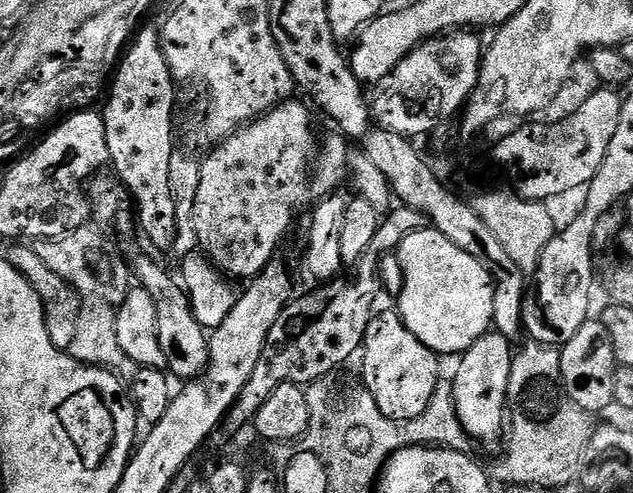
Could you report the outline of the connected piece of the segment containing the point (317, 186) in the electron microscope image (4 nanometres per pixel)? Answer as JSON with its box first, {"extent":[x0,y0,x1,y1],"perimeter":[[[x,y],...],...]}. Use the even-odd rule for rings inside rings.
{"extent":[191,98,391,278],"perimeter":[[[294,98],[286,100],[284,104],[280,104],[278,108],[270,110],[266,116],[260,116],[251,124],[246,124],[245,127],[237,129],[222,140],[220,144],[212,149],[213,153],[210,154],[206,160],[200,161],[201,177],[199,178],[199,190],[195,197],[195,206],[193,210],[194,226],[191,229],[192,235],[197,235],[197,240],[200,251],[208,256],[226,277],[234,278],[233,276],[245,276],[244,278],[252,278],[258,276],[265,267],[272,262],[278,255],[277,247],[281,244],[281,239],[289,232],[289,227],[293,224],[293,219],[300,214],[301,211],[312,209],[318,200],[325,199],[326,196],[332,196],[338,191],[337,183],[341,180],[341,175],[349,168],[349,180],[353,183],[353,192],[358,196],[362,196],[367,202],[371,202],[371,206],[375,206],[375,210],[379,213],[385,214],[390,211],[391,203],[391,189],[387,178],[383,178],[383,174],[378,168],[371,163],[371,158],[367,158],[364,150],[357,150],[357,152],[349,152],[351,147],[350,141],[340,134],[334,134],[321,149],[317,149],[313,145],[313,116],[309,113],[310,105],[308,103],[300,104],[300,99]]]}

